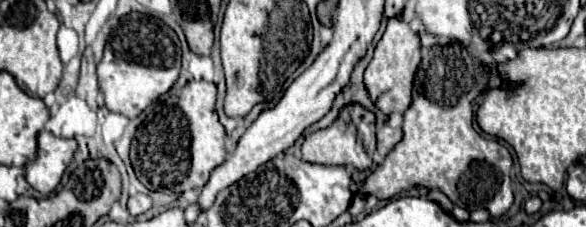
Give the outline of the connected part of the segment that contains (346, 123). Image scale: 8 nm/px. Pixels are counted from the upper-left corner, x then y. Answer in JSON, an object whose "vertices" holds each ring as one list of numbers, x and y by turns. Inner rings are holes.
{"vertices":[[348,105,342,109,340,117,326,129,316,131,306,137,302,145,302,161,320,163,320,165,352,165,358,171,366,171,372,167,372,153,376,149,374,137,374,115,360,105]]}

